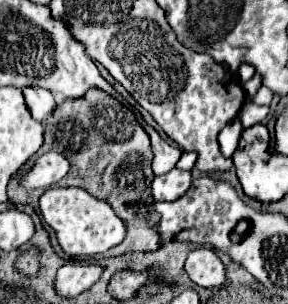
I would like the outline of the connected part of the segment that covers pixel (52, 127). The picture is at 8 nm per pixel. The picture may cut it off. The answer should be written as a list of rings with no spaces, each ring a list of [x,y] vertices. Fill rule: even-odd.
[[[89,90],[81,98],[67,98],[57,104],[57,110],[45,118],[43,126],[43,146],[39,152],[55,150],[71,164],[69,174],[59,184],[65,188],[83,188],[97,200],[109,202],[115,214],[125,222],[125,226],[129,226],[125,232],[125,242],[109,249],[99,258],[117,257],[134,251],[157,251],[159,236],[155,230],[149,230],[149,224],[137,214],[135,208],[139,204],[153,202],[149,198],[149,186],[155,178],[151,170],[153,154],[149,136],[137,122],[135,114],[103,90]]]

